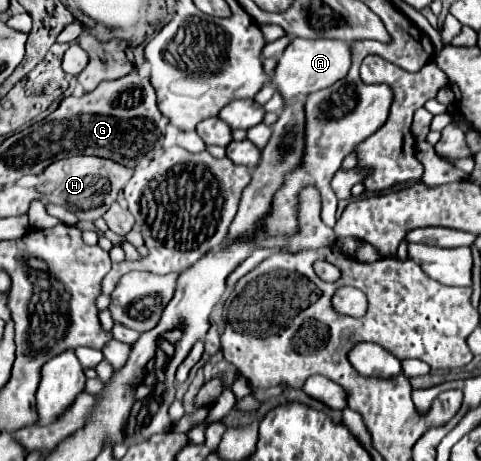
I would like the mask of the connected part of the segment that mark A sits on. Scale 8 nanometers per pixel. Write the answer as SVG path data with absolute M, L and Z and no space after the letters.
M294 38L282 56L278 58L278 64L274 68L272 84L276 86L278 94L284 100L296 98L296 96L308 96L312 92L324 90L326 86L332 86L338 82L338 78L344 78L350 68L350 44L340 40L306 40L306 38Z

